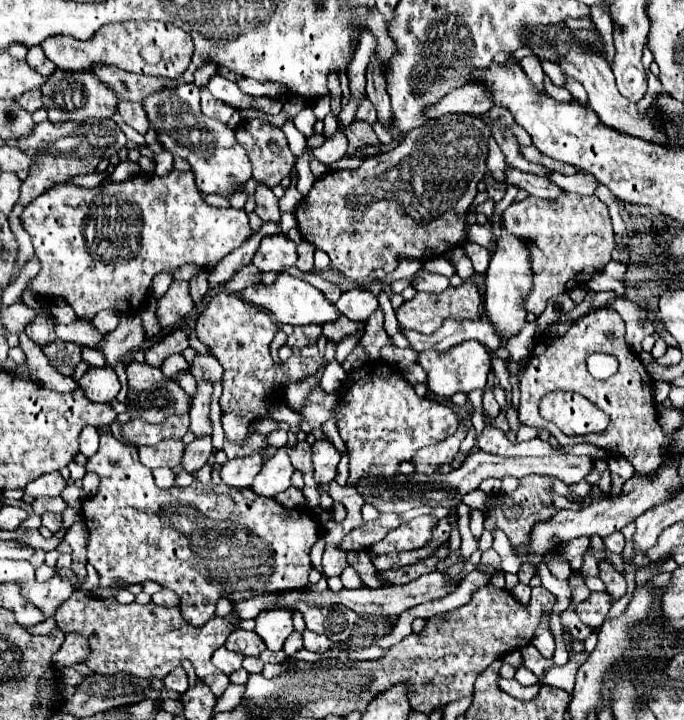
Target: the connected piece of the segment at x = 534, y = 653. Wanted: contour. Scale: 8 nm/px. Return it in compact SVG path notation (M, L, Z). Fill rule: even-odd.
M529 643L529 647L523 647L521 653L523 653L523 659L525 659L525 665L527 665L537 677L541 677L543 671L547 669L549 661L545 661L545 657L541 657L541 653L539 653L531 643Z

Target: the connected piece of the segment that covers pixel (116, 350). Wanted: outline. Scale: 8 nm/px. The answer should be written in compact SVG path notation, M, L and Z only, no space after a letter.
M123 315L119 319L119 327L107 335L107 339L101 345L101 351L107 357L109 365L115 365L115 361L121 355L127 355L135 349L139 349L145 343L145 329L141 327L141 317L135 315Z

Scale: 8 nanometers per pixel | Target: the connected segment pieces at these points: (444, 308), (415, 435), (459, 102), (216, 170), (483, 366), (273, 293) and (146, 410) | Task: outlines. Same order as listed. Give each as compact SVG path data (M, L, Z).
M465 281L463 285L459 287L449 287L447 291L443 293L417 293L411 301L405 301L399 309L395 309L395 317L399 321L401 327L405 329L415 329L419 333L425 333L425 335L431 335L435 333L445 319L479 319L481 317L481 311L483 311L483 299L481 299L481 293L477 291L475 285L469 285L469 281Z
M381 361L381 365L373 363L373 373L371 373L371 367L359 367L359 369L349 371L345 383L335 393L325 393L321 389L321 385L315 385L309 399L305 401L305 405L301 409L301 417L303 417L303 421L301 421L303 433L313 433L331 417L337 421L337 431L349 449L349 479L347 479L349 487L359 485L363 477L397 475L397 467L403 461L411 461L417 449L443 441L445 437L453 435L459 427L457 413L451 407L431 401L427 397L417 397L413 391L413 385L407 383L403 373L397 367L385 365L383 361Z
M469 83L465 87L459 87L433 105L425 109L427 119L439 119L441 115L483 115L491 109L491 95L485 91L485 87L479 87L479 83Z
M189 83L189 85L179 85L173 89L163 89L159 93L149 95L143 105L149 117L151 127L157 131L163 147L171 151L175 157L181 157L189 161L195 181L201 193L209 195L233 195L241 189L245 189L245 183L251 179L253 169L251 161L247 157L247 151L237 143L235 131L231 127L225 127L223 123L209 119L201 113L199 107L199 87Z
M465 341L449 351L421 351L419 365L427 371L429 377L429 391L439 397L451 397L457 391L471 393L473 389L483 389L487 383L487 375L491 371L491 359L487 349L477 341Z
M279 273L275 283L273 285L251 285L251 287L245 287L241 291L241 297L247 301L247 303L253 303L257 307L263 307L267 309L277 323L281 325L309 325L309 323L317 323L317 325L323 325L325 321L335 321L341 313L337 311L335 305L331 305L325 295L321 291L317 291L311 283L303 281L303 279L297 279L293 275L287 275L287 273Z
M131 361L127 365L127 385L129 385L129 393L127 393L125 405L131 419L145 419L149 423L161 423L165 417L173 413L189 411L189 395L179 387L177 381L167 379L157 367Z

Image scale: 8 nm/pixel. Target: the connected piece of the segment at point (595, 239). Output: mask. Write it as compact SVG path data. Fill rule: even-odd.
M563 193L557 199L527 197L503 211L507 231L529 241L533 265L533 291L529 293L527 311L541 315L553 295L567 293L573 287L583 287L595 273L603 271L611 261L615 249L609 209L595 195L585 197L577 193Z

